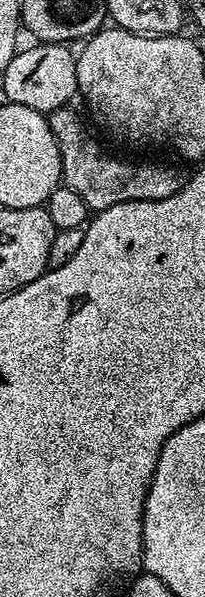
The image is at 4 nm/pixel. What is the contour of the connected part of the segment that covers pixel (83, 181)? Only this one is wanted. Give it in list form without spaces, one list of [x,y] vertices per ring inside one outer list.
[[[68,105],[52,111],[49,118],[63,158],[62,186],[78,193],[81,201],[85,201],[88,212],[98,213],[129,201],[161,201],[165,197],[173,197],[173,193],[183,188],[185,175],[175,167],[162,167],[159,163],[134,163],[131,159],[118,159],[103,151],[102,145],[87,132],[82,117],[73,108]]]

